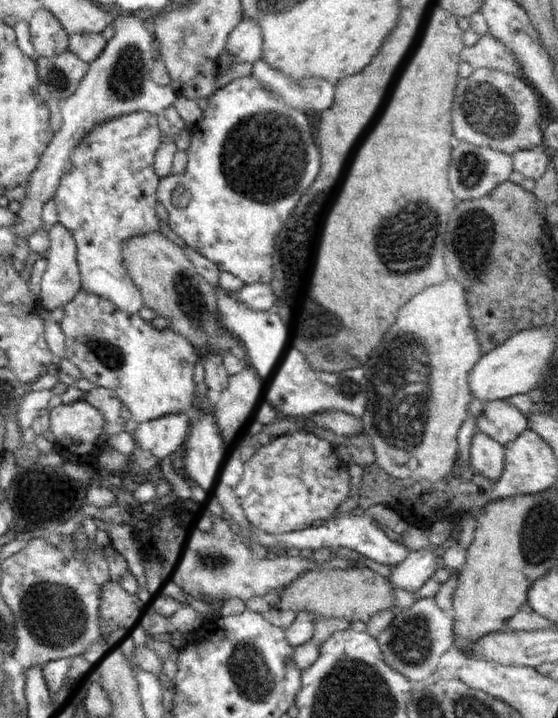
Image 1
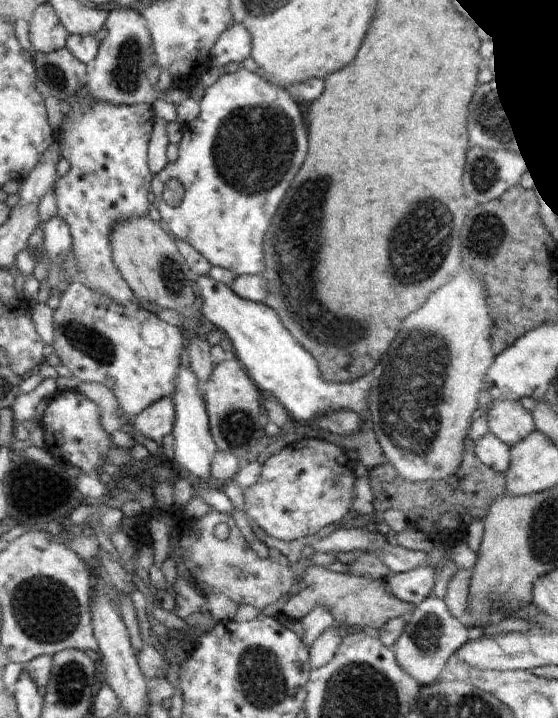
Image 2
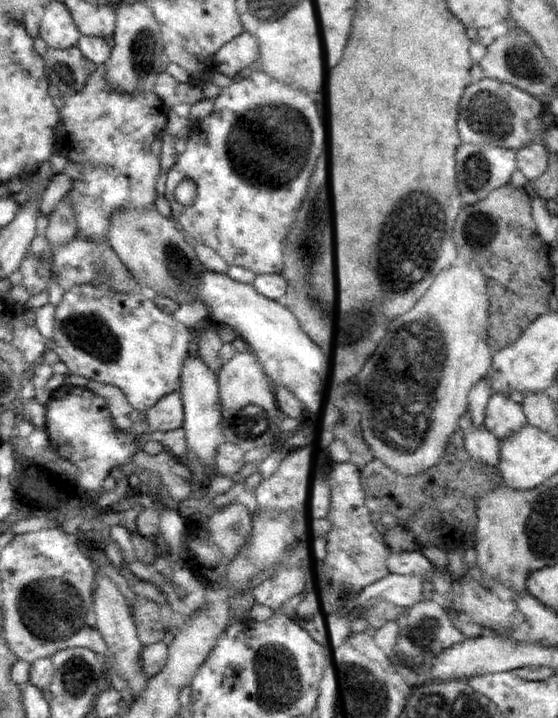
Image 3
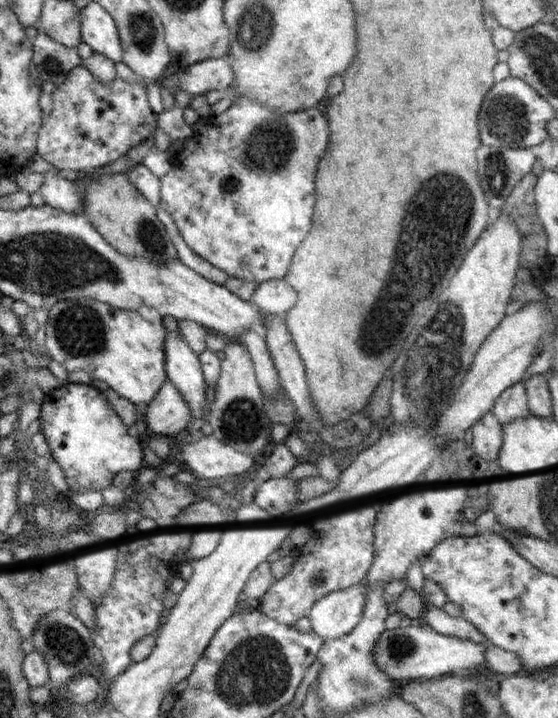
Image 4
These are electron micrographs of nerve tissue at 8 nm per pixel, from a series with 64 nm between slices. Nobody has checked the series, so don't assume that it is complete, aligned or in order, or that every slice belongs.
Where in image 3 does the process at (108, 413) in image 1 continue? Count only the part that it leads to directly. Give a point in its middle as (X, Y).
(116, 401)

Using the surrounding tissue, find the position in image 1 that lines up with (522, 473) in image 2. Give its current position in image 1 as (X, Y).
(514, 469)

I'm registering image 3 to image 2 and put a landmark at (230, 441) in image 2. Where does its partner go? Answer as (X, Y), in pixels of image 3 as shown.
(241, 440)

